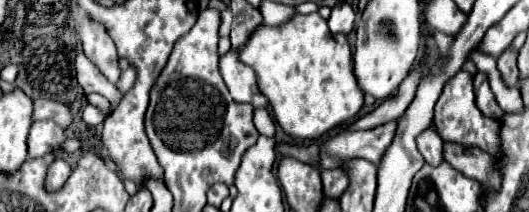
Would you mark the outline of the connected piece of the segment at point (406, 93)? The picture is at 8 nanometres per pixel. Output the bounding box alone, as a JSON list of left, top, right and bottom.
[349,64,423,130]

